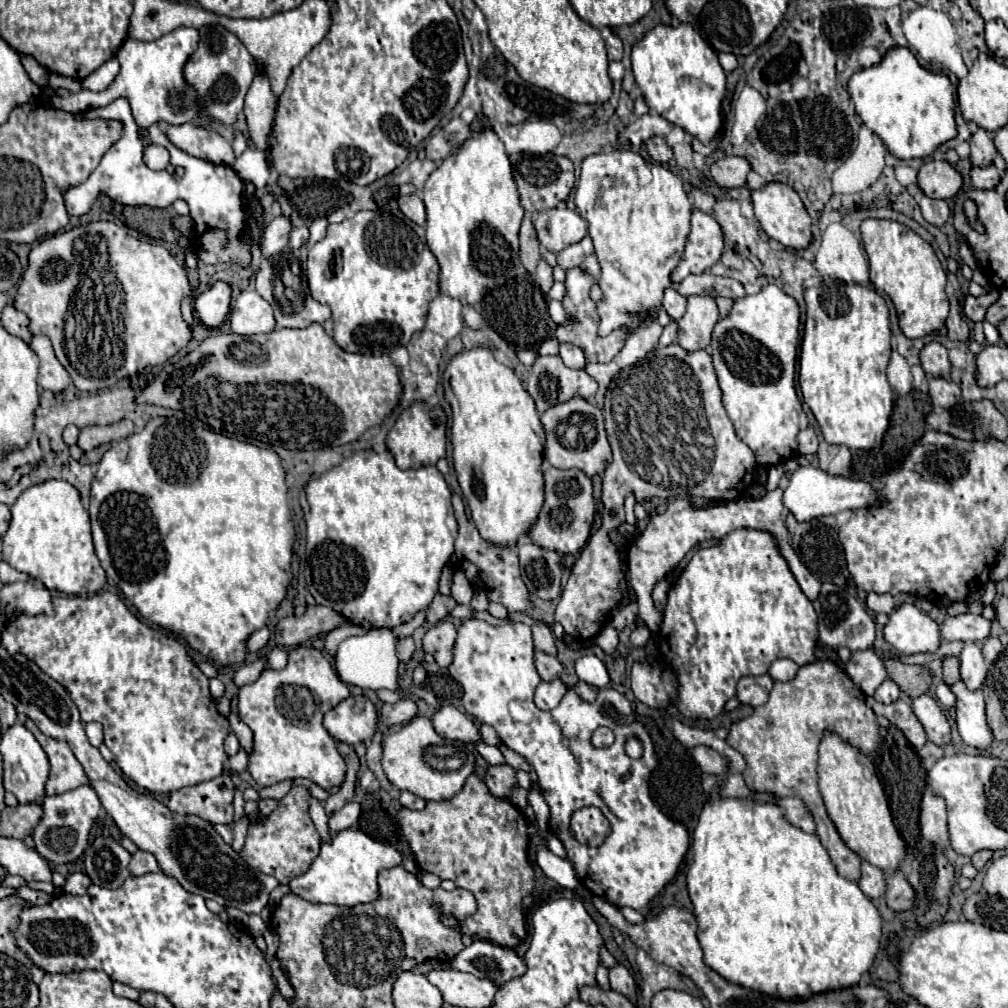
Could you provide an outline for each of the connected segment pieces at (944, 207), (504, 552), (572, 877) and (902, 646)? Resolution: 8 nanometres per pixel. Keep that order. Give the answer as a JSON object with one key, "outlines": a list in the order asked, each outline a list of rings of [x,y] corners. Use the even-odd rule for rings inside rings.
{"outlines":[[[[924,196],[924,198],[920,200],[920,210],[922,210],[924,220],[926,220],[928,224],[938,226],[938,228],[940,228],[940,226],[948,220],[948,216],[950,216],[950,208],[948,208],[948,204],[946,204],[944,200],[932,200],[932,198],[928,198],[928,196]]],[[[460,494],[452,496],[452,506],[456,512],[456,522],[458,522],[458,540],[456,540],[456,554],[474,562],[478,566],[480,572],[486,572],[488,578],[492,580],[492,588],[488,590],[488,600],[500,602],[502,606],[508,608],[508,612],[524,612],[526,608],[532,606],[528,588],[522,582],[520,576],[520,568],[518,568],[518,554],[512,548],[502,548],[496,544],[486,542],[480,532],[476,532],[476,526],[472,524],[472,520],[466,516],[466,508],[464,508],[464,500]]],[[[540,848],[538,850],[538,864],[540,864],[544,876],[554,880],[562,888],[574,890],[578,886],[578,878],[576,878],[576,872],[574,872],[570,860],[562,860],[562,858],[554,856],[552,852],[548,852],[546,848]]],[[[902,604],[896,608],[888,616],[888,624],[882,634],[884,640],[904,656],[936,652],[942,642],[938,624],[914,604]]]]}

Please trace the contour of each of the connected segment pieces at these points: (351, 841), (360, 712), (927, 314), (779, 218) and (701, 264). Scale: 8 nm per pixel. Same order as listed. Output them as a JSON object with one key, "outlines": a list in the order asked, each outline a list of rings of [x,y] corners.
{"outlines":[[[[342,830],[334,836],[330,844],[322,844],[320,854],[312,862],[306,874],[290,882],[290,890],[314,904],[338,904],[338,906],[356,906],[374,902],[378,892],[378,872],[402,864],[402,856],[390,844],[372,840],[360,830]]],[[[350,696],[324,716],[324,728],[338,742],[356,744],[372,738],[376,732],[376,720],[378,710],[368,698]]],[[[868,218],[868,220],[862,222],[860,232],[862,232],[862,246],[864,246],[868,262],[870,262],[870,282],[878,290],[888,294],[890,300],[894,302],[902,332],[908,338],[922,338],[926,334],[940,330],[944,326],[946,318],[948,318],[948,298],[946,298],[946,292],[944,292],[946,272],[942,270],[942,264],[940,264],[938,256],[934,254],[932,246],[926,240],[922,240],[918,234],[914,234],[910,228],[906,228],[904,224],[894,222],[894,220]]],[[[770,182],[760,190],[752,190],[752,206],[754,206],[754,214],[756,220],[760,222],[762,230],[772,238],[778,240],[780,244],[784,244],[786,248],[794,248],[794,250],[802,250],[810,244],[812,240],[812,220],[800,200],[800,196],[796,194],[796,190],[788,184],[776,184]]],[[[694,210],[692,212],[692,230],[686,240],[686,250],[672,272],[670,280],[672,284],[682,282],[688,274],[702,274],[710,266],[714,266],[720,260],[722,254],[722,232],[716,220],[712,220],[710,214]]]]}

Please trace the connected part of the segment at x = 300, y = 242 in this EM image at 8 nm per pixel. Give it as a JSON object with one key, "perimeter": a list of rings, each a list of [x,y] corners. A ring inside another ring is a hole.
{"perimeter":[[[292,228],[290,232],[290,248],[300,248],[308,242],[308,228]]]}

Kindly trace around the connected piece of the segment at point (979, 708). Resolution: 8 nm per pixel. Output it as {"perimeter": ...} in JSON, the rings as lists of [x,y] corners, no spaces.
{"perimeter":[[[962,680],[952,684],[950,688],[958,698],[956,700],[956,724],[958,724],[958,732],[960,732],[962,740],[978,750],[986,750],[992,744],[994,736],[986,722],[982,690],[968,692],[968,688],[964,688]]]}

